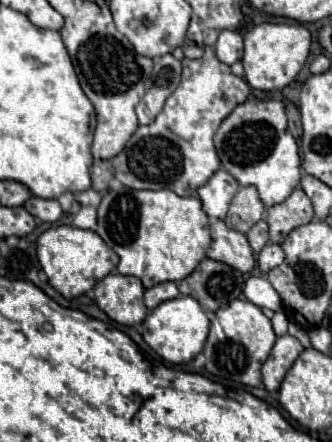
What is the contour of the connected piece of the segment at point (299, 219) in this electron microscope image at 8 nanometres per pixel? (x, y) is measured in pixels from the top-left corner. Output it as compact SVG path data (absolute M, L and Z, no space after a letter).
M296 188L286 202L272 206L268 210L268 226L270 226L270 242L282 244L284 238L298 226L308 224L314 218L312 202L304 194L302 188Z

